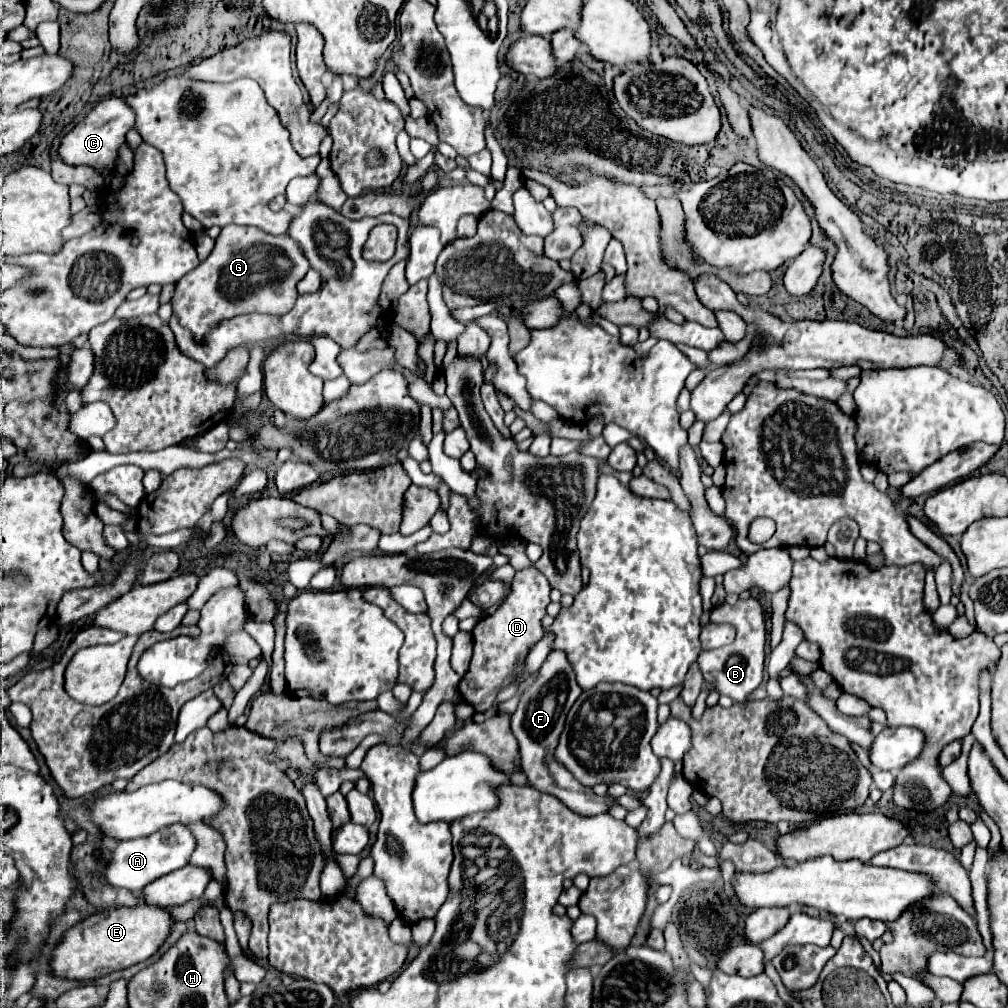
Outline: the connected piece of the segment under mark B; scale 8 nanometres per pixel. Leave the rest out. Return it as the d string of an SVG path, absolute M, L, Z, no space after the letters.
M756 598L750 600L738 600L736 606L720 604L712 610L710 616L712 622L728 622L736 628L736 640L730 646L718 648L718 650L704 650L698 656L698 666L706 682L714 684L714 690L718 694L730 696L736 704L746 704L750 700L750 694L760 686L764 676L764 646L766 646L766 626L764 626L764 614L762 606Z

